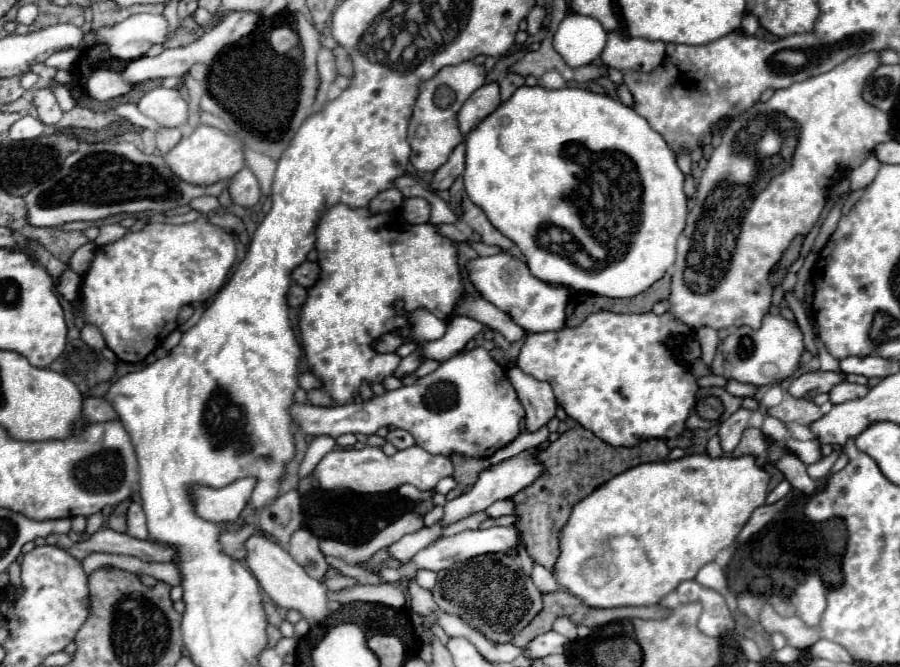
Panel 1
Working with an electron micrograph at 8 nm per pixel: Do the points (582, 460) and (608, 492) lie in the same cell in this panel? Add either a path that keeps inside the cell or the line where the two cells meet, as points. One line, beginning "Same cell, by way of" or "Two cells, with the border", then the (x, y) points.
Two cells, with the border (572, 511), (573, 507), (581, 499), (586, 499), (587, 495), (590, 495), (597, 487), (606, 483), (615, 475), (638, 466)

